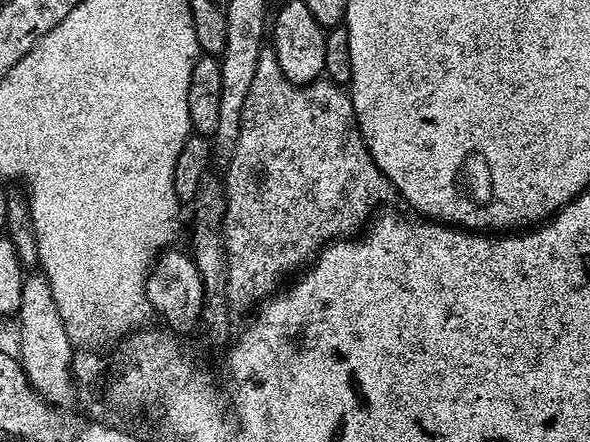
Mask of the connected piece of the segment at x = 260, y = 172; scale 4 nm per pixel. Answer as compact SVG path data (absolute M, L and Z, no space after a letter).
M264 48L260 52L260 59L257 60L253 84L250 85L249 94L245 99L244 111L241 112L240 136L237 139L237 148L231 162L225 166L225 172L227 172L227 188L225 187L222 236L224 252L227 256L226 293L228 303L236 311L247 310L250 306L252 308L258 307L260 303L272 297L284 285L283 274L292 273L291 275L294 275L296 272L302 271L324 246L330 246L333 242L347 240L358 235L372 221L376 211L383 208L378 208L378 206L383 206L386 202L393 200L396 201L397 198L395 186L383 175L381 168L377 168L377 164L361 136L350 93L344 87L336 86L330 80L316 80L307 86L295 86L287 79L285 72L281 72L281 64L277 64L277 56L274 49L271 48Z

